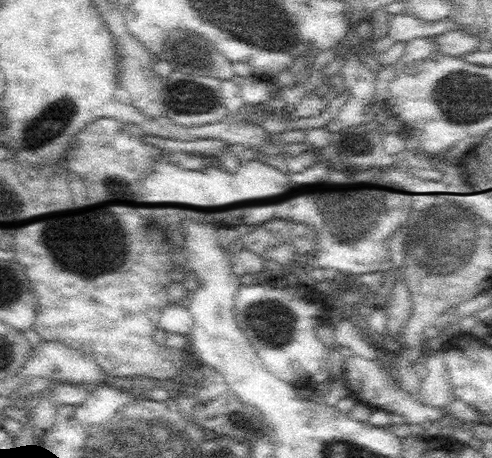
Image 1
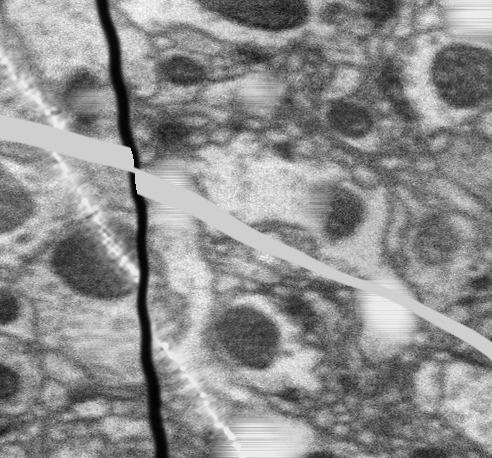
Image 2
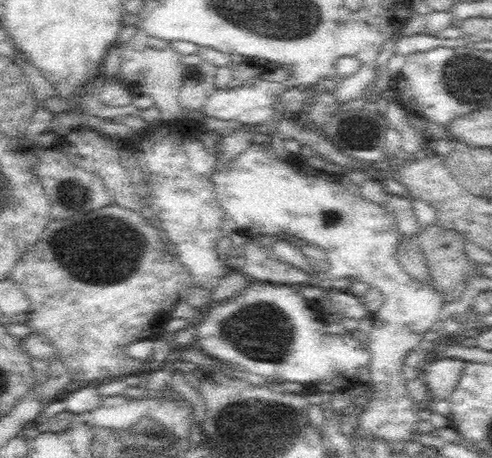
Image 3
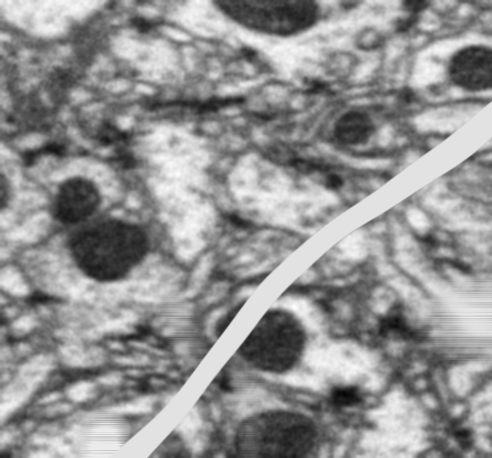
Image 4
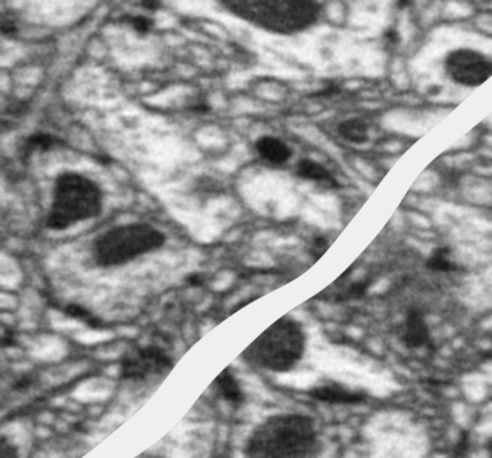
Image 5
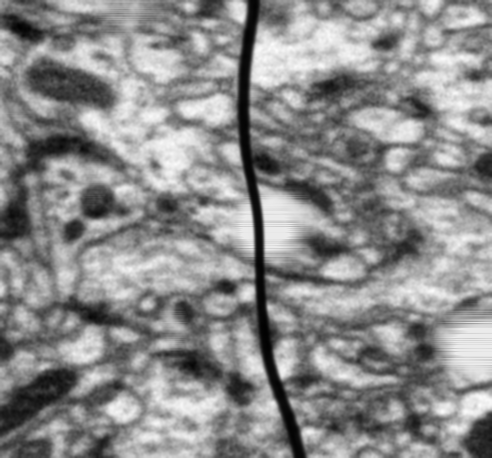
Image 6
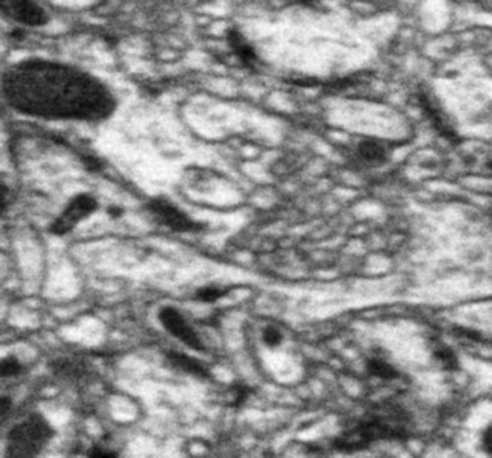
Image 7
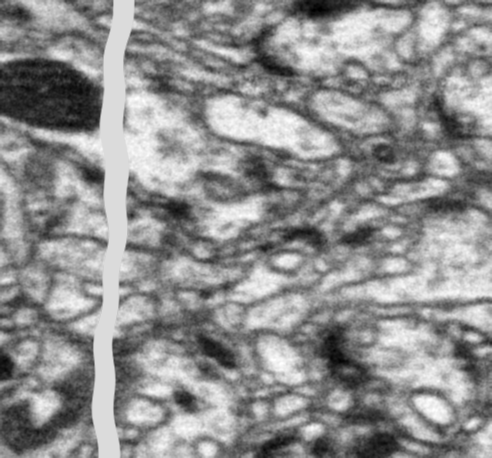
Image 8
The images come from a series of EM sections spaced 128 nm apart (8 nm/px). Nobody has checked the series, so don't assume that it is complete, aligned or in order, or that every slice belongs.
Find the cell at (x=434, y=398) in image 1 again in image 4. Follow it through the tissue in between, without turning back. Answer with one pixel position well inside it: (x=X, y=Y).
(x=464, y=378)

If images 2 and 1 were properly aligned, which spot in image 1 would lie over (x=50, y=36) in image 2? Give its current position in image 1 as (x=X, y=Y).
(x=35, y=57)

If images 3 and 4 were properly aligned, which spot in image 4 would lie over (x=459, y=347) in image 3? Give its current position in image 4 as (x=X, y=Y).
(x=465, y=351)

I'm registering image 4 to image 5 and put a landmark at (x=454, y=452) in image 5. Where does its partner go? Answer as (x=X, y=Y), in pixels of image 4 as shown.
(x=451, y=442)

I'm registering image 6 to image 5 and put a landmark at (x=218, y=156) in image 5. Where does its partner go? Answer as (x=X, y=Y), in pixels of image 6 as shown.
(x=232, y=159)

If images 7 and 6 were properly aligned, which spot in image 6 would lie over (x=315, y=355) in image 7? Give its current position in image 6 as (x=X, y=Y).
(x=302, y=357)

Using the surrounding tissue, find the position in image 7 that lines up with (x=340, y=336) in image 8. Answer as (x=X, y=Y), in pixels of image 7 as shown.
(x=333, y=336)

